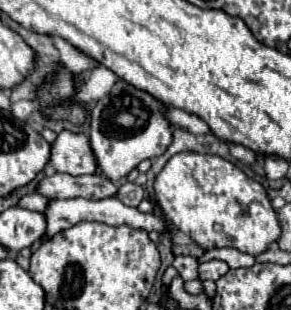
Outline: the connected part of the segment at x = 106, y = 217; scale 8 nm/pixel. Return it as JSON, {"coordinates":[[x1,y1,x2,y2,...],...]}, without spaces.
{"coordinates":[[106,197,102,201,94,201,94,199,50,199,48,201,48,207,44,211,44,217,46,217,46,233,48,233,48,239,52,235,56,235,58,231,64,231,80,221,100,221,100,223,106,223,106,225,130,225,134,229,146,229,146,231,166,231,166,225,160,217,156,215,148,215,148,213,140,213,138,209,134,207,128,207,124,205,122,201,118,201,116,197]]}

